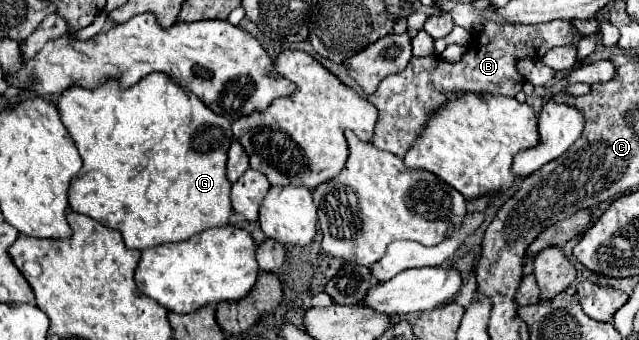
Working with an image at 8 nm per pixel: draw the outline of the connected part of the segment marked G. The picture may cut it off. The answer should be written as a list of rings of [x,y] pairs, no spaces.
[[[149,73],[147,77],[143,77],[135,87],[129,87],[125,91],[121,91],[115,81],[105,83],[103,87],[97,89],[83,89],[83,87],[69,87],[67,91],[63,91],[63,95],[59,95],[57,101],[57,109],[61,115],[63,125],[67,127],[69,135],[73,137],[73,141],[77,143],[79,155],[83,157],[83,169],[77,173],[77,177],[71,181],[71,189],[69,189],[69,205],[73,211],[95,217],[99,223],[121,231],[123,235],[123,243],[127,249],[149,249],[155,245],[165,245],[165,243],[179,243],[179,241],[187,241],[193,235],[199,235],[211,227],[227,227],[229,225],[229,217],[231,217],[231,183],[227,181],[227,149],[233,141],[233,129],[231,129],[231,121],[225,117],[219,117],[215,113],[211,113],[211,109],[207,109],[207,105],[203,105],[199,101],[199,97],[195,97],[195,93],[183,89],[181,85],[177,85],[175,81],[171,81],[167,75],[163,73]]]

